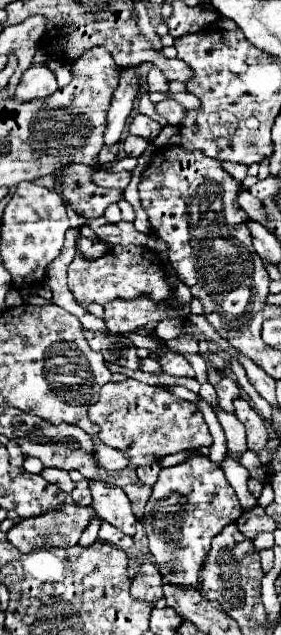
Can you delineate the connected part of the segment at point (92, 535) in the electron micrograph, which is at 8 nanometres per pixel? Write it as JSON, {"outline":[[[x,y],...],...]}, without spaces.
{"outline":[[[95,519],[95,523],[91,523],[91,527],[87,527],[87,531],[83,531],[83,535],[81,535],[81,539],[79,539],[79,545],[81,545],[81,547],[91,547],[91,545],[97,541],[99,525],[101,525],[101,521]]]}

